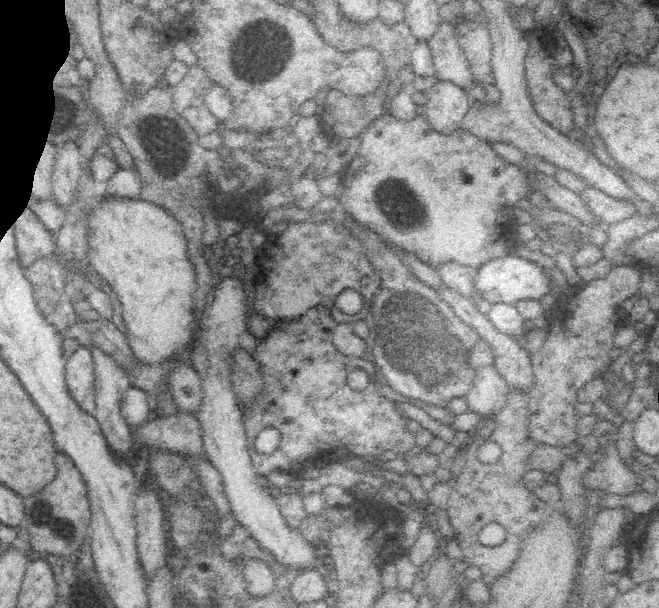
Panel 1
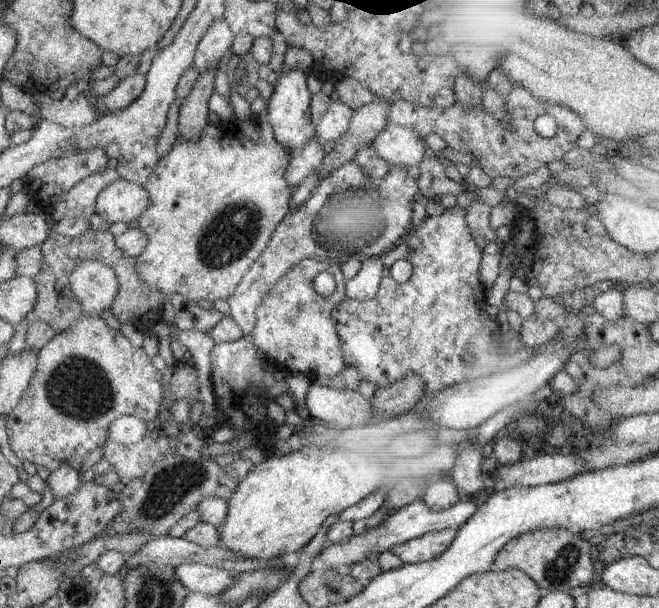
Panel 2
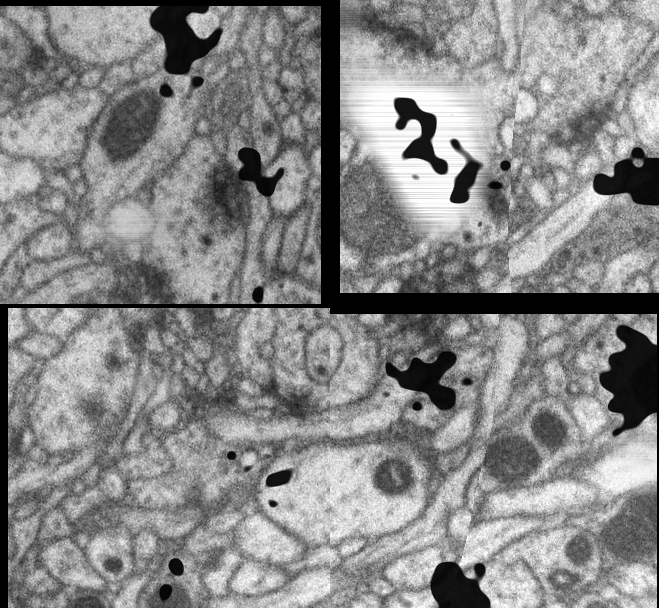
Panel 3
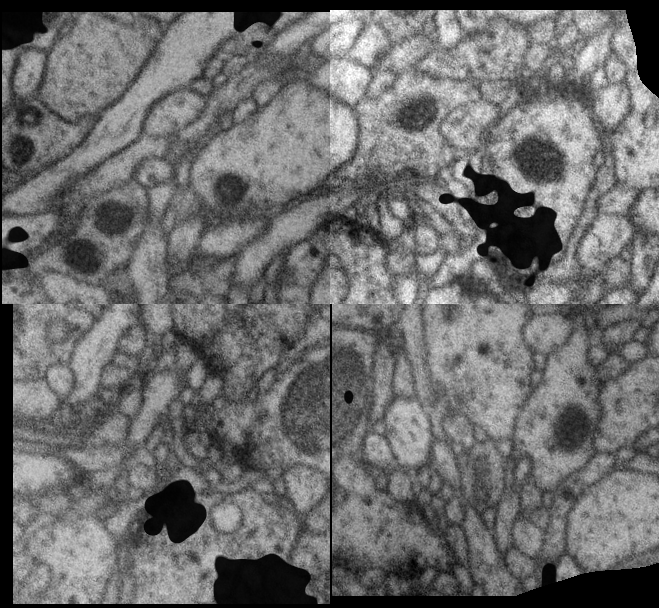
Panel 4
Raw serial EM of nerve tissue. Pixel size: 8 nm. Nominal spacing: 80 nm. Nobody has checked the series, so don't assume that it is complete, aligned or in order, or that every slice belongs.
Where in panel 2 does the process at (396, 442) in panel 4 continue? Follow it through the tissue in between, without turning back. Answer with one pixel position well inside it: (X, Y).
(288, 112)

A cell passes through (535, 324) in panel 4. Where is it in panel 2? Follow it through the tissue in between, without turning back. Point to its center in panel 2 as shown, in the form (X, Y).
(123, 201)

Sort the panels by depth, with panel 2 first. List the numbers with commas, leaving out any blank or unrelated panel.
2, 1, 4, 3

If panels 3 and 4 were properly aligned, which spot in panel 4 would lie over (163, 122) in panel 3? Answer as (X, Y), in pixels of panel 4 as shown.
(539, 436)

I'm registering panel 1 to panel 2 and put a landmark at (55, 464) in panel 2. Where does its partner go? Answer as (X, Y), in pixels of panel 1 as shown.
(187, 20)

